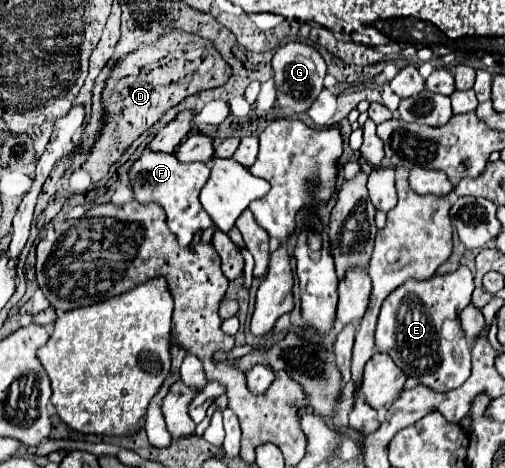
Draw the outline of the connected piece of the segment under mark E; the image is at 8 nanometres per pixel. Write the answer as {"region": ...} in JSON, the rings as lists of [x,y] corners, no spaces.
{"region":[[[459,265],[451,273],[433,275],[425,281],[411,279],[403,283],[395,293],[389,293],[383,301],[377,331],[375,349],[387,353],[399,369],[409,377],[417,377],[419,383],[433,391],[451,391],[461,387],[471,375],[471,349],[463,335],[457,341],[447,341],[439,335],[443,319],[457,319],[459,313],[469,305],[473,293],[473,273],[467,265]]]}

